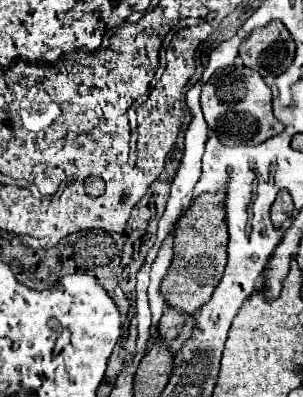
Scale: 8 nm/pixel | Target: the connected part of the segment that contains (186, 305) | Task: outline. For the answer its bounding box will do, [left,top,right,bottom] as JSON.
[160,193,228,315]

